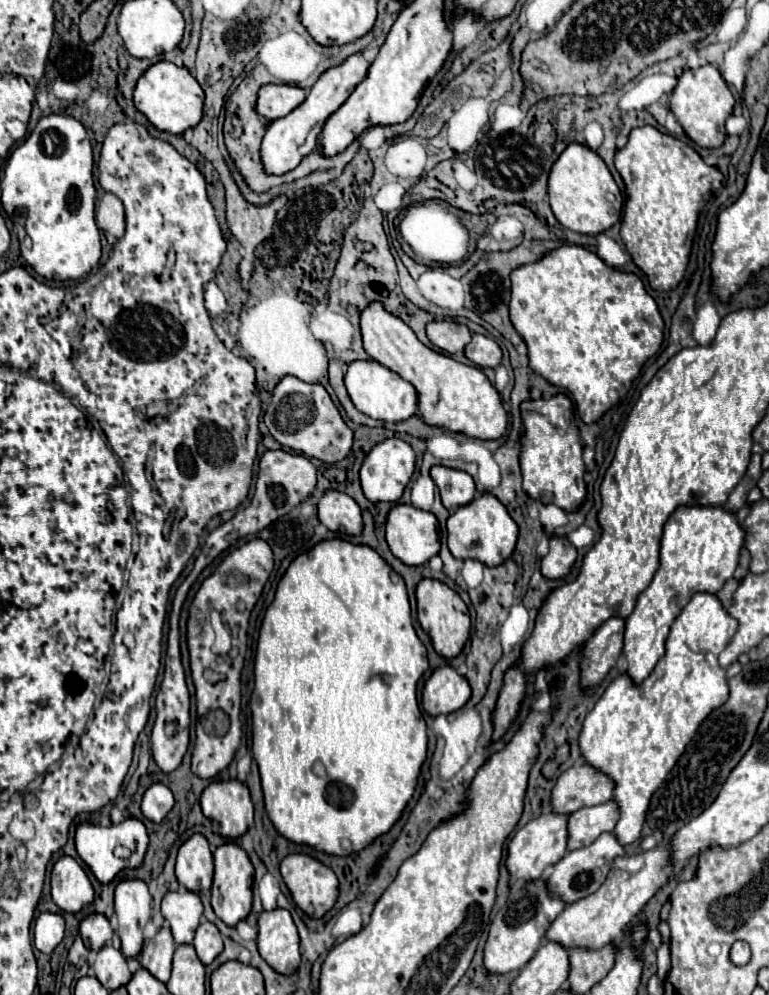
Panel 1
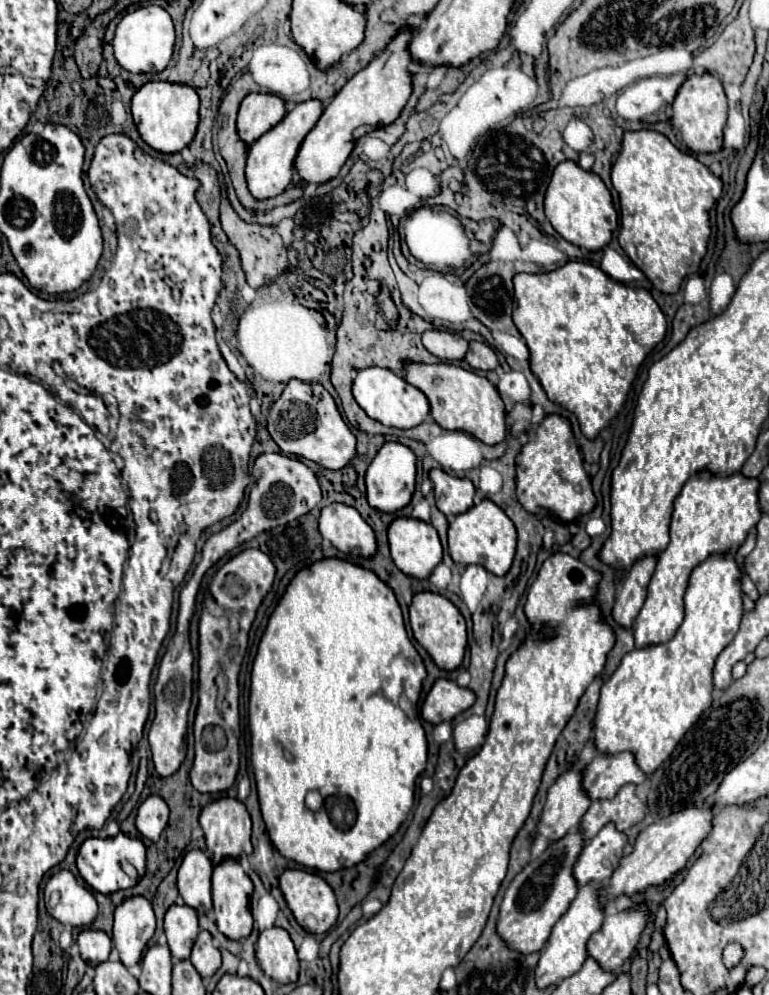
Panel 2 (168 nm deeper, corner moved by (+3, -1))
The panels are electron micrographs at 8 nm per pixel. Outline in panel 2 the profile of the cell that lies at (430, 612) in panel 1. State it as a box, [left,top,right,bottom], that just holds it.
[410,591,466,671]

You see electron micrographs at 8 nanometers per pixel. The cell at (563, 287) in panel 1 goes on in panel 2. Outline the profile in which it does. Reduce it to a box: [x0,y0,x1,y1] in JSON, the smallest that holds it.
[512,261,666,439]

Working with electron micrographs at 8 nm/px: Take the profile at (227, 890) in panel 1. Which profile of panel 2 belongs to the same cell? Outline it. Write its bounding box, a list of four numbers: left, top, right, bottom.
[212,861,252,939]

